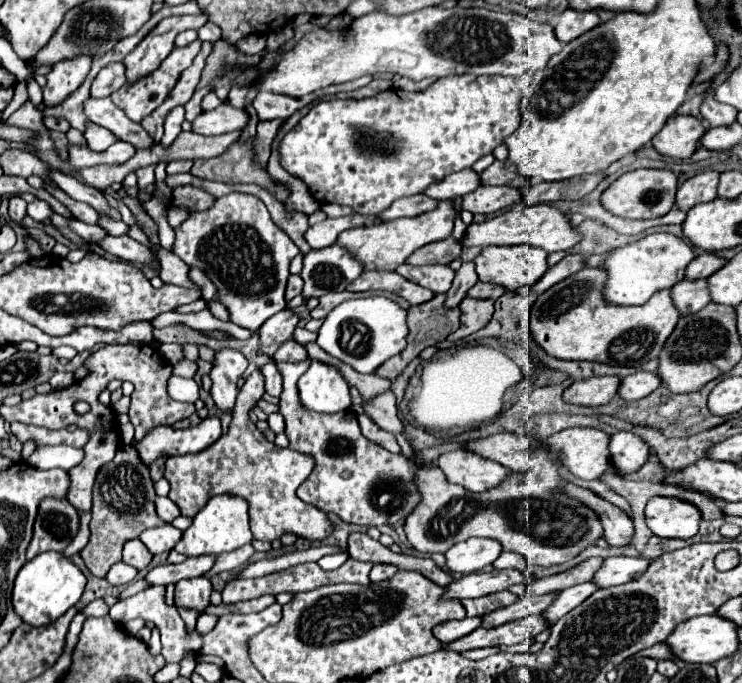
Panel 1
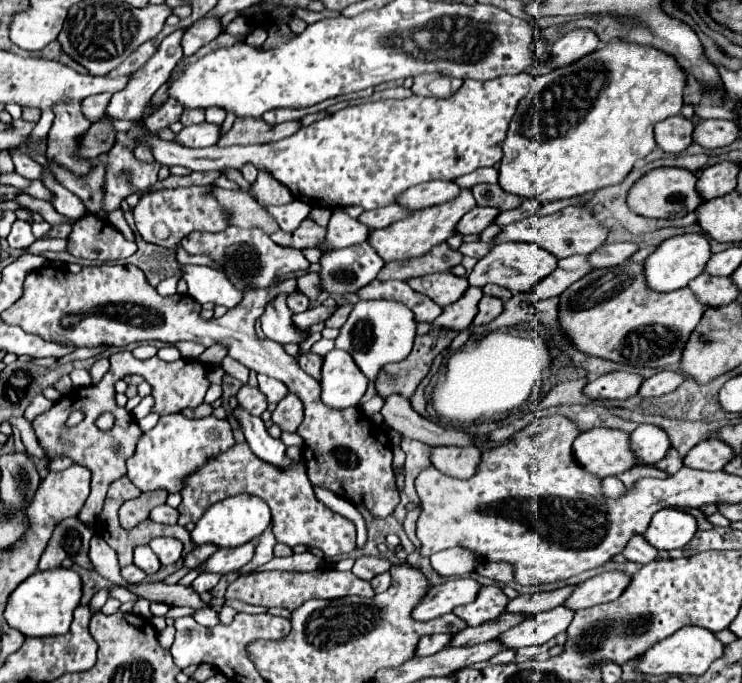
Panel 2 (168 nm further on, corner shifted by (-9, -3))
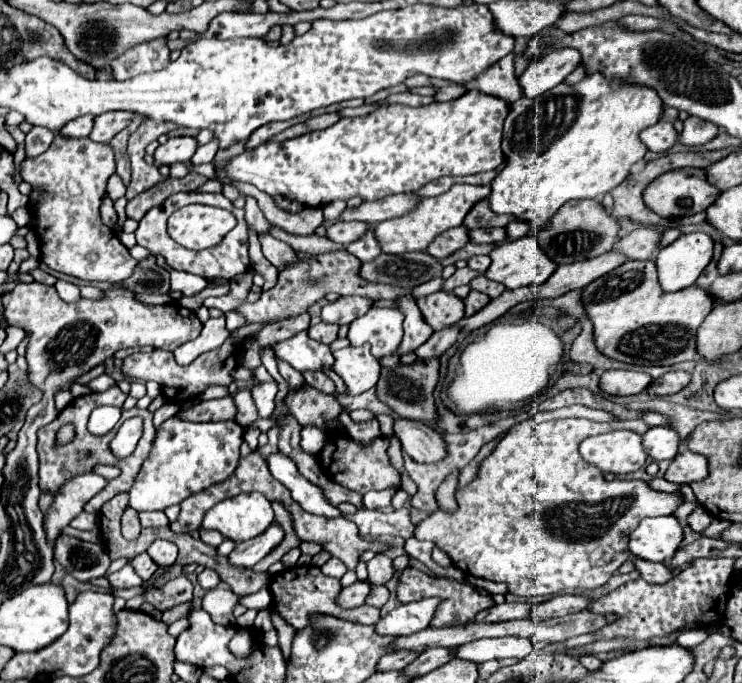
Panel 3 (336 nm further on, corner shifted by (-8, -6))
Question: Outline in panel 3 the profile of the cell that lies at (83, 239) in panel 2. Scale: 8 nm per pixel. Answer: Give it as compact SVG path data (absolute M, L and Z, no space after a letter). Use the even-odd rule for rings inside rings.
M56 136L52 146L36 158L26 158L20 164L22 182L28 182L34 190L40 192L40 200L30 204L30 212L34 216L34 232L40 240L40 262L44 262L50 270L84 280L84 282L108 282L122 284L132 276L138 260L134 260L128 248L118 240L118 236L100 220L100 204L106 196L106 182L116 172L114 150L110 144L94 144L90 138L82 140L62 140Z

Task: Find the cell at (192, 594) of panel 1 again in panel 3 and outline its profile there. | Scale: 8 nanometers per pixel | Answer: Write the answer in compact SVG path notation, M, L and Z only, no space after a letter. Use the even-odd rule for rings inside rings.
M204 568L204 570L198 574L198 584L200 584L204 590L216 588L218 582L220 582L220 578L218 578L216 570L212 570L212 568Z

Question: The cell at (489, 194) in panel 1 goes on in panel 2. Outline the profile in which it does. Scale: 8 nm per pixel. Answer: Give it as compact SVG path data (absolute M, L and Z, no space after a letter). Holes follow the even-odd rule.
M473 207L469 213L465 213L457 225L457 233L471 235L471 233L481 233L489 223L497 219L501 211L495 207Z

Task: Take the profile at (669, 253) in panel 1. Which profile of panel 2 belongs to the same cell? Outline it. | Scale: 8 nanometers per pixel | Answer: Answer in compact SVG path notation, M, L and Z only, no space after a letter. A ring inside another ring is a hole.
M675 235L665 239L645 261L643 261L643 275L649 289L657 293L669 293L675 289L687 287L687 283L695 277L699 277L705 269L705 263L709 261L709 239L705 235Z

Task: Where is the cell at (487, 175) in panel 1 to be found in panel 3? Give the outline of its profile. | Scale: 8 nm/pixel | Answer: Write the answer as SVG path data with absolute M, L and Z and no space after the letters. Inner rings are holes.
M488 200L478 202L464 218L462 226L468 230L476 230L476 228L506 228L506 224L512 220L512 216L498 216L494 212L490 212Z

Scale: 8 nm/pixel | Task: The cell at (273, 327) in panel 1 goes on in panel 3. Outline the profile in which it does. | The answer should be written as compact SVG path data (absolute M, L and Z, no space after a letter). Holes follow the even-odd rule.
M342 296L322 308L322 320L334 324L350 324L372 308L374 300L364 296Z

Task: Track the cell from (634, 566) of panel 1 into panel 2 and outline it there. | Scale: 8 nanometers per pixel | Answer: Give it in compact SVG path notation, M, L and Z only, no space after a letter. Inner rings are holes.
M605 571L601 575L595 575L587 579L585 583L579 583L579 587L573 591L573 595L567 599L567 607L571 609L585 609L599 603L615 601L623 595L627 585L631 583L631 575L623 571Z

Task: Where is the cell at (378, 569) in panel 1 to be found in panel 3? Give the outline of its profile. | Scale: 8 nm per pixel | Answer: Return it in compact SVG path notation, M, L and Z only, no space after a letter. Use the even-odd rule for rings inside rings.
M372 586L372 590L370 590L370 594L368 594L368 598L366 598L366 604L370 604L370 606L376 606L376 608L382 608L384 604L386 604L386 600L388 600L388 588L386 586Z

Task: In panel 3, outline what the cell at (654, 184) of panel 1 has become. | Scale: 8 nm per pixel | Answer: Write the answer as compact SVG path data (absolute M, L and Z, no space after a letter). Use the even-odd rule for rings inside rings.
M678 168L678 170L670 170L670 172L658 176L658 180L654 180L654 184L650 184L650 188L646 188L646 206L652 208L654 212L658 212L658 216L662 216L662 218L680 218L680 216L704 212L710 204L714 204L714 200L718 196L720 196L720 190L716 186L708 184L706 170Z

